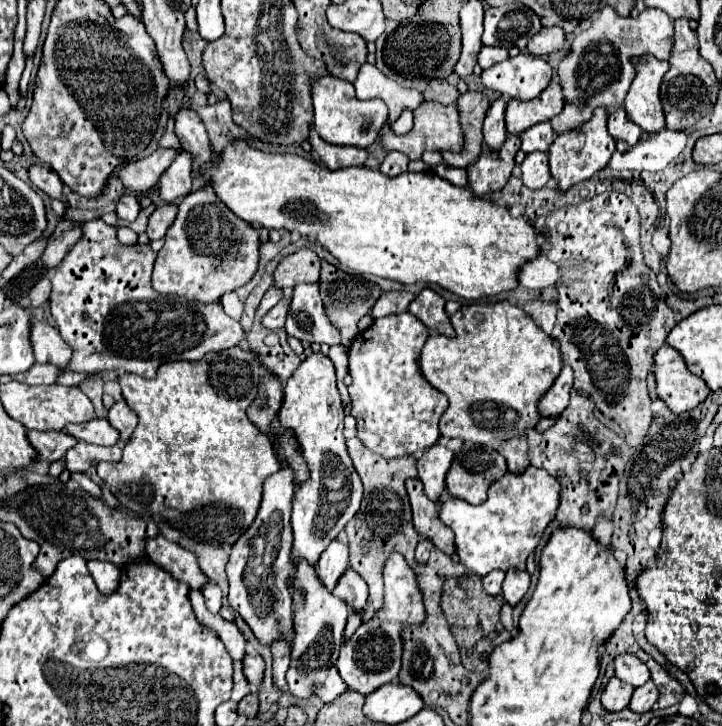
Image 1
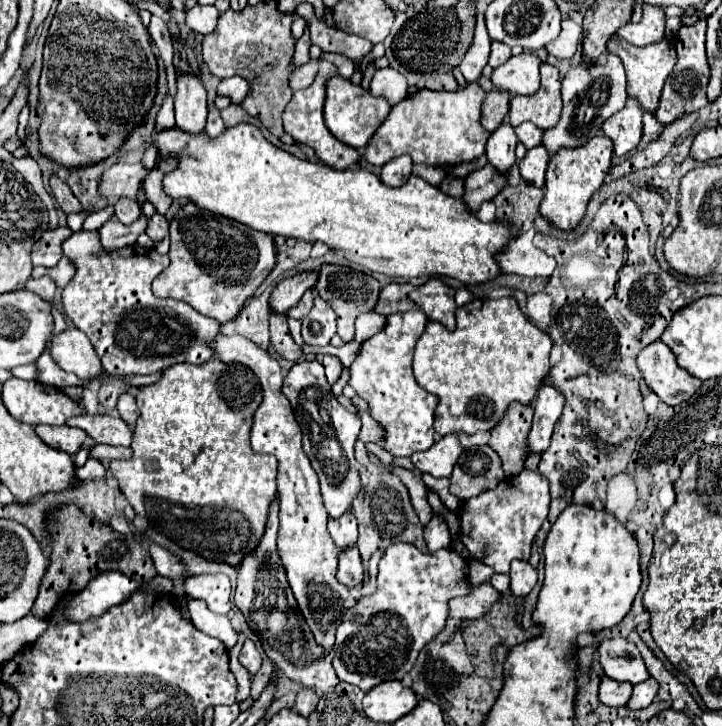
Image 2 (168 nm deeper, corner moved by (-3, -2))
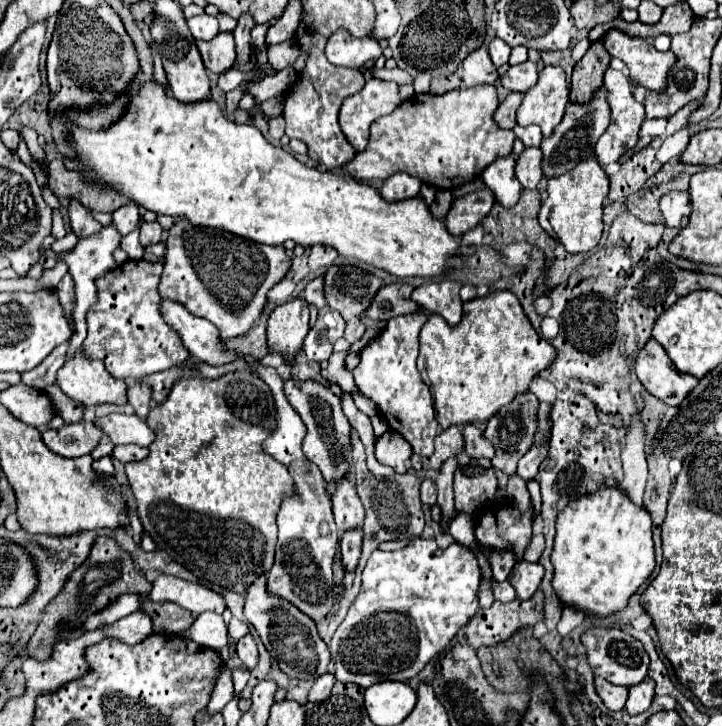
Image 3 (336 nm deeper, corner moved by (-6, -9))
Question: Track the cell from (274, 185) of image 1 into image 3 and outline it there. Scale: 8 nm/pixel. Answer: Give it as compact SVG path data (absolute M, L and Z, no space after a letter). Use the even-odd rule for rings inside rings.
M148 82L142 86L140 94L136 98L132 98L130 108L126 112L126 116L122 120L118 120L112 128L108 130L100 130L100 132L88 132L82 128L74 128L72 130L72 148L76 150L76 158L80 162L84 162L86 166L94 168L90 172L86 172L86 176L92 182L98 184L110 184L112 188L118 188L120 192L124 192L128 198L134 198L140 206L156 212L156 214L170 214L170 216L178 216L184 214L194 226L208 226L208 228L218 228L218 230L228 230L232 234L250 238L254 242L260 244L270 244L270 246L280 246L284 240L294 240L300 246L314 246L314 244L324 244L324 246L332 246L338 254L342 256L352 256L360 262L366 262L370 266L376 266L392 276L398 278L410 278L410 276L418 276L418 278L432 278L432 276L444 276L452 270L452 266L448 264L448 260L452 260L454 256L458 256L460 248L462 248L462 238L460 236L450 236L450 232L446 232L446 222L442 218L430 216L430 208L426 204L426 200L422 196L410 198L410 200L402 200L402 202L384 202L380 192L366 184L366 182L358 182L352 176L340 176L340 172L320 172L318 168L308 168L302 162L298 162L292 154L284 152L280 146L272 146L258 128L248 126L248 124L236 124L232 120L228 120L224 116L224 112L220 110L220 106L214 100L206 100L206 102L198 102L198 104L182 104L176 98L168 96L164 92L164 88L158 82Z

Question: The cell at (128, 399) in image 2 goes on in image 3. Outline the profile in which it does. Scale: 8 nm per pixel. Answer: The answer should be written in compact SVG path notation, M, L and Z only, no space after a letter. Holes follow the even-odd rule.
M136 382L128 388L128 404L132 406L134 414L138 414L142 420L146 418L150 410L150 388L142 382Z

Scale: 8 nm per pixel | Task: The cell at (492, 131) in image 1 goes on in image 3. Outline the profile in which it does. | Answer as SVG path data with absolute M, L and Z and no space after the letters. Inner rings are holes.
M502 156L494 160L484 172L482 172L484 184L494 192L496 200L504 208L512 208L522 192L522 184L518 182L514 174L514 158L512 156Z

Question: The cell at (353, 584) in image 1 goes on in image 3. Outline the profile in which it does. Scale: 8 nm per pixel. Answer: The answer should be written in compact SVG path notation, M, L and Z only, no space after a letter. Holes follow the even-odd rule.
M354 528L342 534L340 540L340 560L344 572L354 572L362 554L362 528Z

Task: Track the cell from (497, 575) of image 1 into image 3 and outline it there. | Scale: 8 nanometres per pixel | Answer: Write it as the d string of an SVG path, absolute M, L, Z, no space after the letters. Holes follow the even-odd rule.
M506 580L506 582L494 582L492 586L494 590L494 596L498 602L510 602L516 598L516 592L514 592L514 586Z

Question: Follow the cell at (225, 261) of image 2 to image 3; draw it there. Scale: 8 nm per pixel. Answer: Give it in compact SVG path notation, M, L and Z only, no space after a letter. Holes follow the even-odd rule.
M186 218L170 228L158 294L166 300L178 300L190 314L210 320L220 330L222 340L242 336L258 320L266 304L266 292L290 270L290 258L282 246L258 244L230 232L220 232L216 238L200 236L204 236L202 230Z

